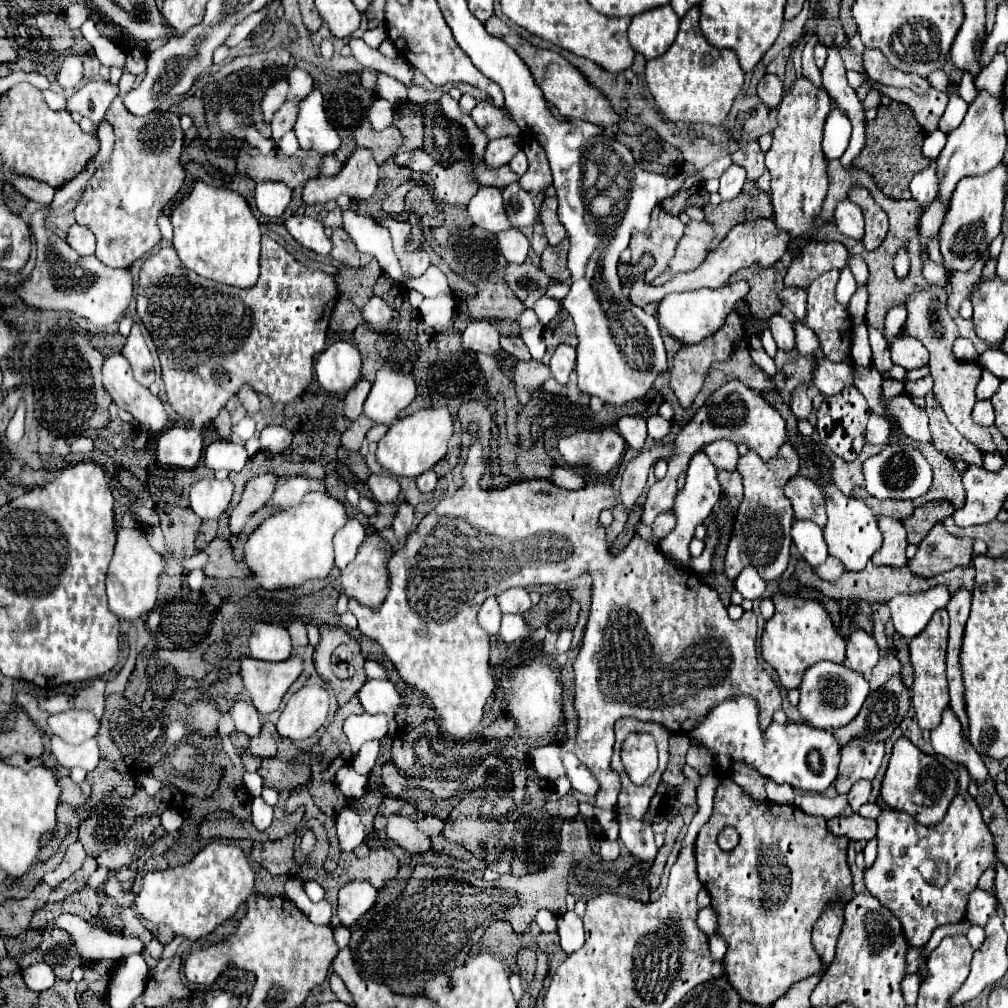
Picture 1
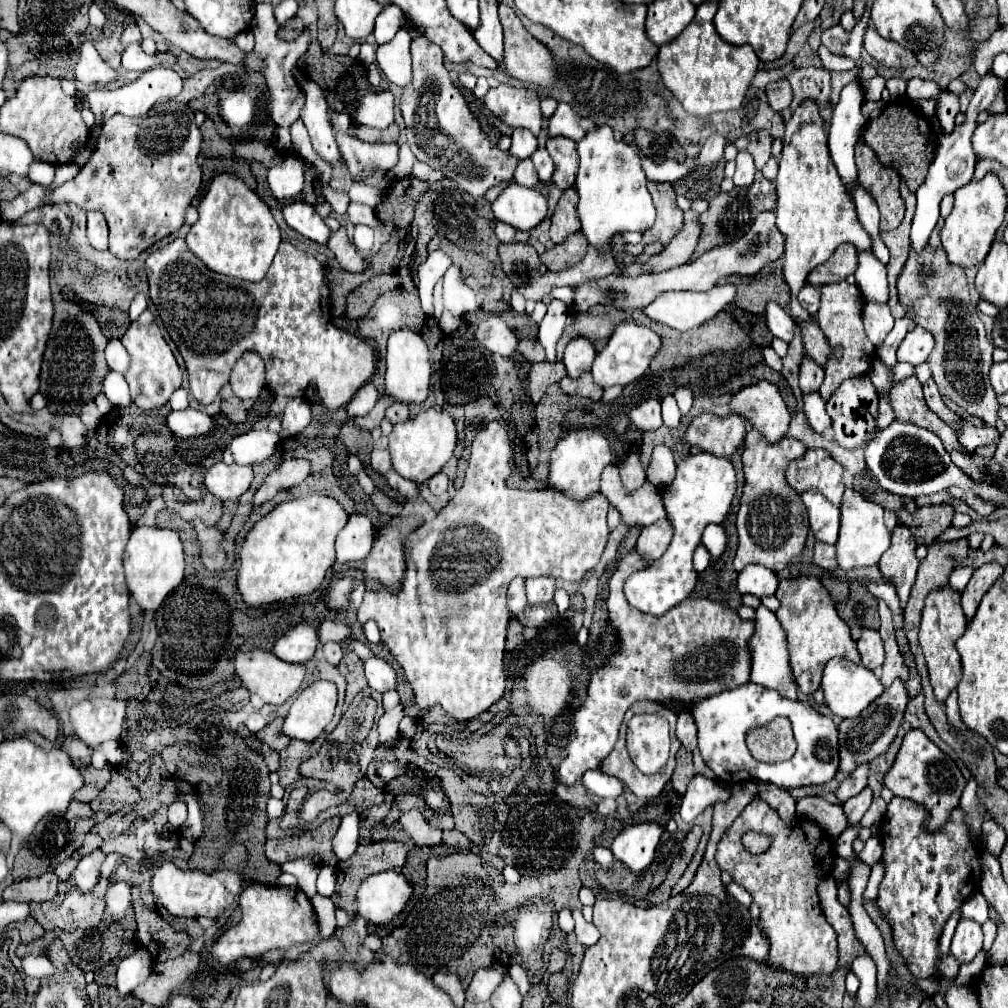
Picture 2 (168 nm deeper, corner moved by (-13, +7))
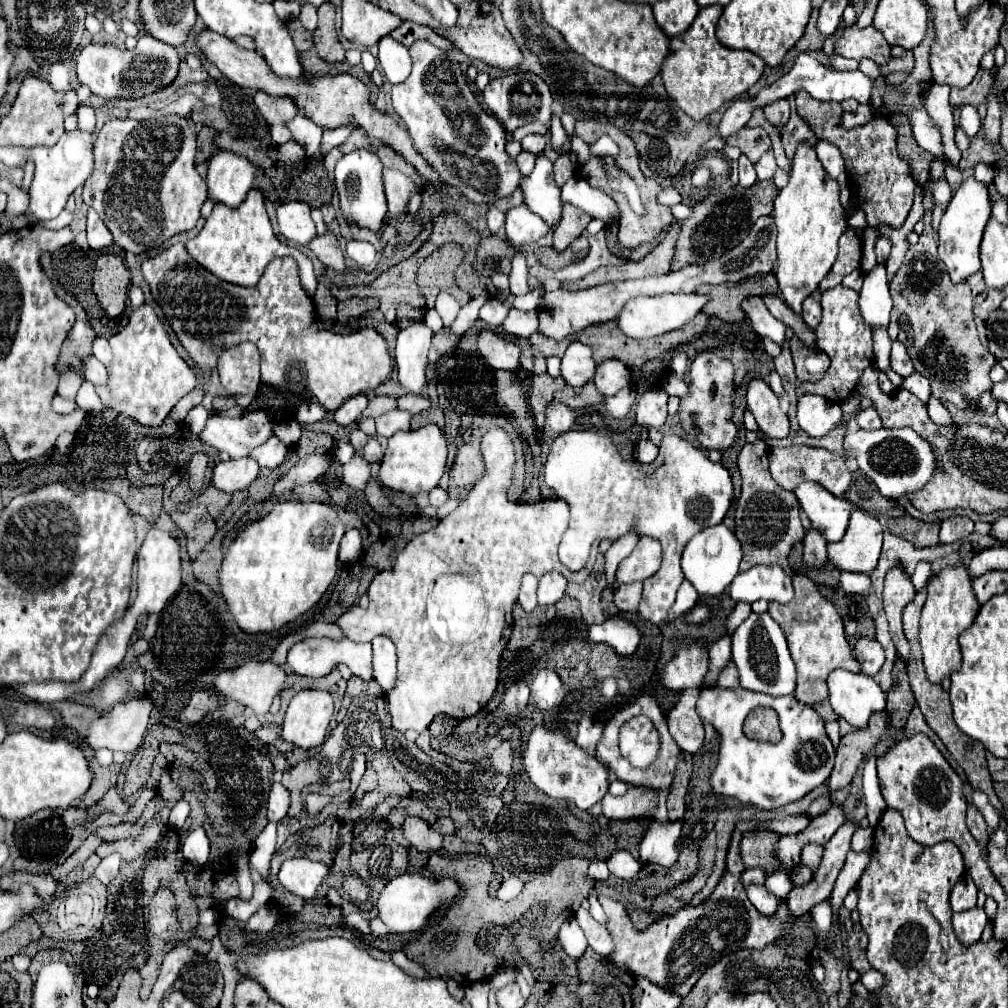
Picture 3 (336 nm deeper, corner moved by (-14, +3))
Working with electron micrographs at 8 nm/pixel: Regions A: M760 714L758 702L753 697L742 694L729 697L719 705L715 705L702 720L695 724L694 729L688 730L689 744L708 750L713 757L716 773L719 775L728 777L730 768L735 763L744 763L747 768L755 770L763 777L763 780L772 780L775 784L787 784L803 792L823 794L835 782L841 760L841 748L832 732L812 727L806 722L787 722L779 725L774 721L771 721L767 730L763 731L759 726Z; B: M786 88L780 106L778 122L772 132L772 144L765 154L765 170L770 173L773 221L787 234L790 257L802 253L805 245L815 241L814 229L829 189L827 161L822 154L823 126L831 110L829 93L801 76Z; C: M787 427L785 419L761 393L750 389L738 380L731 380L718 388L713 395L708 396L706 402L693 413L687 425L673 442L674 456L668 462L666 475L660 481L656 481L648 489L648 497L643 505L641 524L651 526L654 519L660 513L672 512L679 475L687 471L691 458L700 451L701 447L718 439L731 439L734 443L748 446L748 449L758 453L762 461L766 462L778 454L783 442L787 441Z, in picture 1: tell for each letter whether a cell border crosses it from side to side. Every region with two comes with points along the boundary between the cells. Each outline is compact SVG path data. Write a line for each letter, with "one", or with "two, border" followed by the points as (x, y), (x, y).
A: one
B: one
C: one

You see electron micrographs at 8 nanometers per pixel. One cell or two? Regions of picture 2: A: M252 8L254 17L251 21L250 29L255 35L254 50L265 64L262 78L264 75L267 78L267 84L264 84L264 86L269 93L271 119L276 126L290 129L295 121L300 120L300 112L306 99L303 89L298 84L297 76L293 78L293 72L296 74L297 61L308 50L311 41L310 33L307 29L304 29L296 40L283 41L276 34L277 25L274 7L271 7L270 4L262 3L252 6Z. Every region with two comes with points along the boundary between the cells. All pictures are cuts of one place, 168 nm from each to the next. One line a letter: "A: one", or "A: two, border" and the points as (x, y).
A: one

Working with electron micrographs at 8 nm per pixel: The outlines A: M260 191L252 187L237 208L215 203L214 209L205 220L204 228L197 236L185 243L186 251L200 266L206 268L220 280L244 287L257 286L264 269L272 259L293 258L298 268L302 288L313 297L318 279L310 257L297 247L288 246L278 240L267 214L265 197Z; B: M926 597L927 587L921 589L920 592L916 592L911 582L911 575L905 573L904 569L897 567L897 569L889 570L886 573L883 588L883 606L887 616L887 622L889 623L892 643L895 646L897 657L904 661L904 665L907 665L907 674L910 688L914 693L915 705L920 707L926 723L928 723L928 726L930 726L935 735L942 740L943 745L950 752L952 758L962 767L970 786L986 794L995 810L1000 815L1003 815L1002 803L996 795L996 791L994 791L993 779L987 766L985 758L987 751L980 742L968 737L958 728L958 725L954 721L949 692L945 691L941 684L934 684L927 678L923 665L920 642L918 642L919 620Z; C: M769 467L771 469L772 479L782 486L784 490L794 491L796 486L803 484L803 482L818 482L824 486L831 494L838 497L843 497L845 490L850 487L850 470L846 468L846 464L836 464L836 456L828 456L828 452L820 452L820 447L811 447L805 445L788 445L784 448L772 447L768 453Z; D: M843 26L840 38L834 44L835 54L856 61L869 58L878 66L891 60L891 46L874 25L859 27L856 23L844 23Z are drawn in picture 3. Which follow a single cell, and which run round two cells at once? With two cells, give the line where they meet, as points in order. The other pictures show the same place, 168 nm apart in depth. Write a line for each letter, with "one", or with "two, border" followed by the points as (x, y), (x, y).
A: one
B: two, border (917, 592), (902, 612), (902, 630), (909, 645), (907, 664)
C: one
D: one

